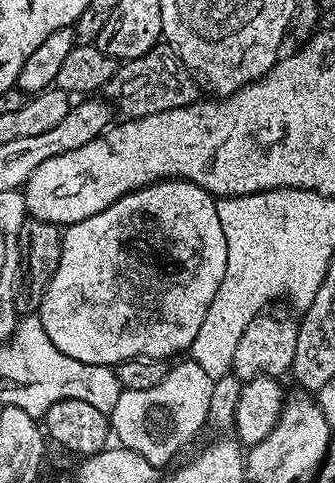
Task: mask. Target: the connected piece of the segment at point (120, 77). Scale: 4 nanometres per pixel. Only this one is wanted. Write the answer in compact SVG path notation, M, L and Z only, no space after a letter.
M155 48L144 56L123 61L106 81L104 98L117 113L118 110L122 113L123 119L133 120L192 105L200 98L198 86L200 87L199 79L191 71L175 61L165 49Z

